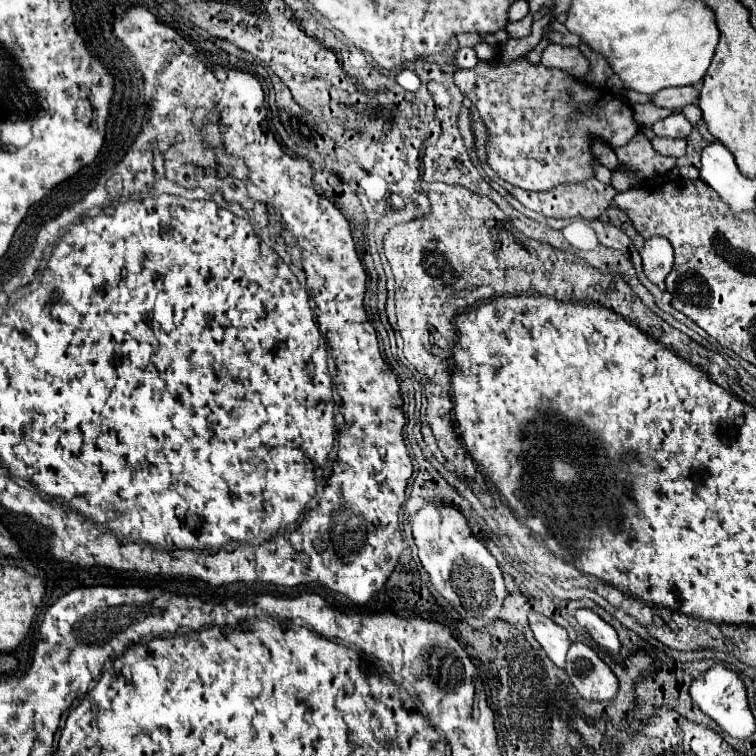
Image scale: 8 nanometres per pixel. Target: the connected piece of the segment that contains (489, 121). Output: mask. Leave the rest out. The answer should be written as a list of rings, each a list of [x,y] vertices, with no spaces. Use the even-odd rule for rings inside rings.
[[[500,56],[492,62],[478,60],[470,70],[456,70],[454,82],[458,90],[478,108],[488,132],[486,158],[488,166],[506,182],[522,188],[544,192],[558,184],[582,182],[594,176],[594,156],[590,150],[590,138],[598,138],[610,148],[620,148],[630,142],[640,130],[630,106],[606,88],[594,88],[582,80],[572,78],[558,68],[546,68],[544,64],[530,64],[524,56],[510,64],[504,64]]]

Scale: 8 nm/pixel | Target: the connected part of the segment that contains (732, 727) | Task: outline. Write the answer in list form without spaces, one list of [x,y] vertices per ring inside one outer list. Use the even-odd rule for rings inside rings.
[[[714,664],[710,670],[706,670],[702,676],[692,680],[690,684],[690,696],[694,704],[700,706],[700,710],[710,716],[712,720],[718,722],[718,726],[728,732],[736,740],[746,740],[754,734],[754,716],[748,708],[748,698],[746,698],[746,686],[740,678],[738,672],[724,664]]]

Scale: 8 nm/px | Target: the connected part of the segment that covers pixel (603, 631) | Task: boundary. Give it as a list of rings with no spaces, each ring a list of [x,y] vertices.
[[[578,608],[578,610],[574,612],[574,616],[576,616],[578,624],[580,624],[604,650],[608,650],[610,654],[618,654],[618,650],[620,650],[618,634],[616,634],[616,630],[614,630],[610,624],[606,624],[596,612],[586,610],[586,608]]]

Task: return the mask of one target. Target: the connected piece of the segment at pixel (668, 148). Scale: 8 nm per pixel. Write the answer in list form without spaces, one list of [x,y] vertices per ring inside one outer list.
[[[656,136],[652,140],[652,146],[658,152],[668,154],[668,156],[676,156],[676,158],[684,156],[684,152],[686,152],[686,140],[682,140],[682,138],[658,138]]]

